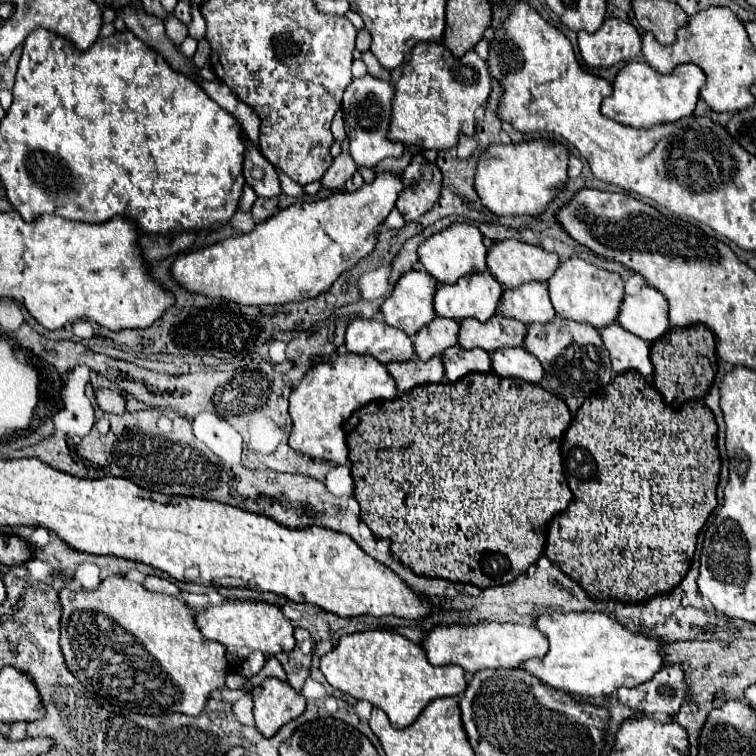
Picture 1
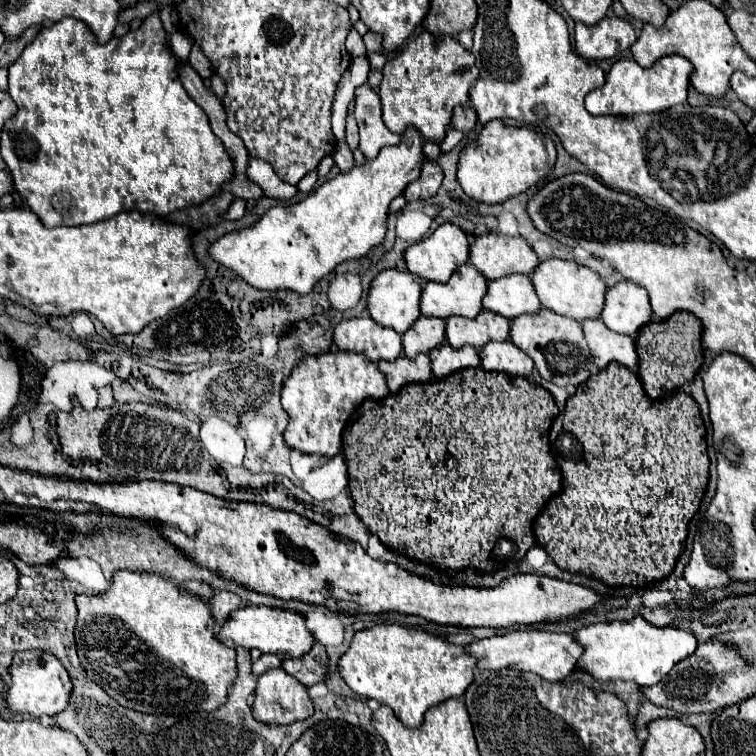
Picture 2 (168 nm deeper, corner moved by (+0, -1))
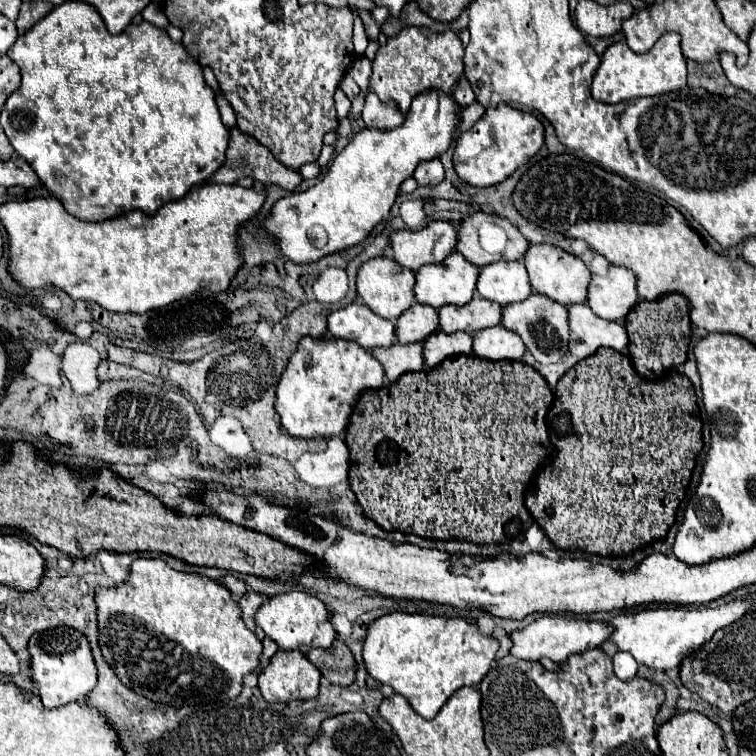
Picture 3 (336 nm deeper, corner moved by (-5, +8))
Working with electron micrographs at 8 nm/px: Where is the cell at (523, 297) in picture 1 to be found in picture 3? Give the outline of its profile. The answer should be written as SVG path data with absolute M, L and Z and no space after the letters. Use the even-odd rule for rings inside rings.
M494 262L482 266L476 290L482 298L502 306L522 302L534 292L522 262Z

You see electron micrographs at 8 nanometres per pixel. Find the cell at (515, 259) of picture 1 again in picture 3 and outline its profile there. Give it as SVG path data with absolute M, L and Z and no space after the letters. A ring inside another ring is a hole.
M476 212L468 218L464 218L458 228L456 250L460 254L464 254L478 268L492 264L492 262L498 262L498 260L506 260L506 262L520 260L520 258L524 258L528 248L530 248L530 242L520 234L520 230L516 226L512 226L506 218L496 216L496 214Z

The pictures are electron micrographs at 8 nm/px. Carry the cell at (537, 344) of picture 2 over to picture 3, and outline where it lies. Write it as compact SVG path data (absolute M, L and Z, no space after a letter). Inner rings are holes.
M534 292L528 300L518 304L508 304L502 308L502 326L520 334L528 352L540 364L558 364L568 356L570 344L570 326L568 326L568 308L564 304L554 302L548 296Z

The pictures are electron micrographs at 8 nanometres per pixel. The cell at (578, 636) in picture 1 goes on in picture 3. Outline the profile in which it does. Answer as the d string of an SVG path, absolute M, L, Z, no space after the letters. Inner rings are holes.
M730 600L718 608L656 608L656 610L638 610L612 618L614 632L610 634L610 642L616 644L618 650L630 652L638 664L646 668L668 672L678 668L678 664L694 650L698 650L704 642L712 638L712 634L746 614L748 602Z

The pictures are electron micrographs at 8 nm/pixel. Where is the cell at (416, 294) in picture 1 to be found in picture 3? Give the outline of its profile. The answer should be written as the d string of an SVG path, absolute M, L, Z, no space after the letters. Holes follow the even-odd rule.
M384 256L372 258L362 264L362 268L358 270L356 288L370 310L374 310L378 316L392 322L396 322L398 314L404 314L410 308L410 304L416 300L414 298L414 272L406 270L404 266L398 266L398 262Z

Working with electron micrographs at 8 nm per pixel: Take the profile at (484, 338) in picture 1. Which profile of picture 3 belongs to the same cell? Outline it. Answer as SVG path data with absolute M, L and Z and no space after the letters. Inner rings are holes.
M476 298L466 306L442 306L438 310L440 330L446 334L466 332L474 336L482 328L498 326L502 320L502 306L498 302L490 302L486 298Z

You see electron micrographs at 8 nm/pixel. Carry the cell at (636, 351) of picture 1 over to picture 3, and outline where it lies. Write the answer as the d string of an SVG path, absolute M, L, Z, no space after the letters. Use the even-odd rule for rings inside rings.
M574 304L568 308L570 320L570 354L576 358L588 358L598 348L610 346L622 354L628 354L626 326L598 318L590 306Z

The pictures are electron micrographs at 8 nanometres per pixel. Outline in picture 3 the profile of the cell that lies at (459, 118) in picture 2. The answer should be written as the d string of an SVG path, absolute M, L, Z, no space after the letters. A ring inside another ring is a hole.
M462 76L462 80L458 82L458 86L454 88L454 92L452 92L452 96L454 96L454 100L462 106L462 108L466 108L466 106L470 106L476 98L474 98L474 92L472 92L472 86L468 84L468 80Z

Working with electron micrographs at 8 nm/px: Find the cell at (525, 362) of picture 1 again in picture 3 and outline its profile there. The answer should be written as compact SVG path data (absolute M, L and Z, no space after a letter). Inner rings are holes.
M494 326L474 334L474 354L486 360L522 360L526 346L518 334L504 326Z

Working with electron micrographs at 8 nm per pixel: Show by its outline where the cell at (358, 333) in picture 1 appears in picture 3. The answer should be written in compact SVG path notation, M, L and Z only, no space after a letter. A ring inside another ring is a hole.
M350 304L328 316L328 332L334 338L358 342L362 348L372 350L378 346L392 346L394 322L380 318L364 304Z

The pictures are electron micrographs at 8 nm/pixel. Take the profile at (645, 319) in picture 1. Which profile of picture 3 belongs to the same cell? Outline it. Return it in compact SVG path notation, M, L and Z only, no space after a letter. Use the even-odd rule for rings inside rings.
M610 266L606 276L592 276L588 306L596 316L624 324L626 314L630 314L638 302L634 272L622 266Z

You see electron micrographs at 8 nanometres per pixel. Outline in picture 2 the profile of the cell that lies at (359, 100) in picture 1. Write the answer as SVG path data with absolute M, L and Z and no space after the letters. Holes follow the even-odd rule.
M361 85L355 91L355 119L361 135L361 151L369 159L377 157L379 149L385 145L397 145L401 135L391 133L381 119L381 101L369 85Z

